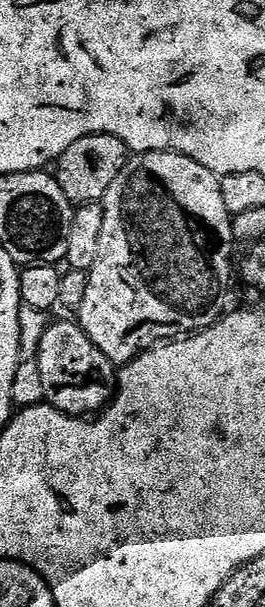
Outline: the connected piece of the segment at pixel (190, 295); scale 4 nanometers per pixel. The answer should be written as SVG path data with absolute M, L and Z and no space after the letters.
M143 151L135 154L124 165L124 169L120 173L120 177L116 177L116 181L112 181L112 189L108 189L108 193L100 201L104 211L104 227L100 232L100 249L97 254L96 263L88 272L88 293L84 293L84 301L80 301L80 309L76 312L77 318L81 320L84 333L88 333L88 337L92 337L92 343L100 349L100 353L104 353L104 357L108 357L115 365L125 365L131 363L134 359L138 358L143 351L149 351L150 348L158 346L163 341L173 341L179 337L193 335L199 331L203 331L205 327L210 327L213 323L217 323L223 315L231 310L230 304L230 282L236 279L236 259L230 255L226 255L222 259L222 255L218 251L214 251L217 247L230 247L235 246L236 240L233 235L233 218L228 213L228 205L224 205L224 193L222 192L222 181L219 176L214 175L208 169L204 169L204 165L200 165L196 161L192 161L192 157L184 157L175 151Z

